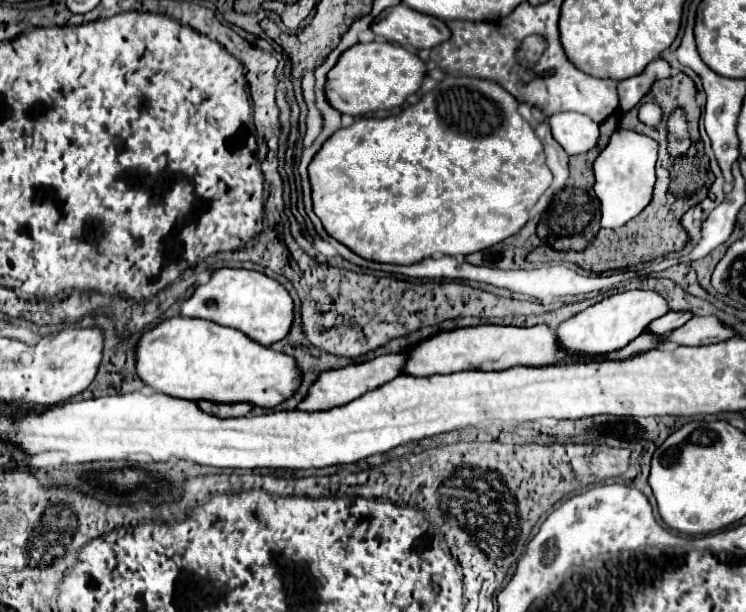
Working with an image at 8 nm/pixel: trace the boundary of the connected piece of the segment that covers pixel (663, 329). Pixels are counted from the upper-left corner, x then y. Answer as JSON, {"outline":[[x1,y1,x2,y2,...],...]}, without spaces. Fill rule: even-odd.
{"outline":[[670,310,666,316,654,320,646,330,654,332,654,334,658,334,658,336,662,336,662,334,670,334,672,330,680,328,682,324,686,324,690,318,694,318,692,312,674,312,674,310]]}

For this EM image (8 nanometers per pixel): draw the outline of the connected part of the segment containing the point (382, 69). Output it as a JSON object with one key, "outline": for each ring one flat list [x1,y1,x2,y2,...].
{"outline":[[374,40,368,44,356,44,346,50,336,66,328,74,326,96,330,104,342,112,360,116,376,110,390,110,406,102,408,96,416,94,426,78,426,62,418,54,408,52,398,44]]}

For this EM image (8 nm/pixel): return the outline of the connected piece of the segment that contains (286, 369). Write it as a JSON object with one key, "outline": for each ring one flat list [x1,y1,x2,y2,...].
{"outline":[[184,316,170,318,142,336,136,370,150,388,174,398,250,402,260,408,276,408,290,400,302,382,302,370,292,356,266,348,240,330]]}

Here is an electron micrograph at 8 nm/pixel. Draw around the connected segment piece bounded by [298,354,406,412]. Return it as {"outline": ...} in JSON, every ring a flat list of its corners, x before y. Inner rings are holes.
{"outline":[[386,354,386,356,378,356,378,358,362,362,362,364,350,364,340,370,322,372,322,376,312,384,308,398,304,398,298,408,304,412,320,412,320,410,332,410,336,406,344,406,344,404,360,398,362,394,390,382,394,376,402,374,404,366,406,366,406,354]]}

